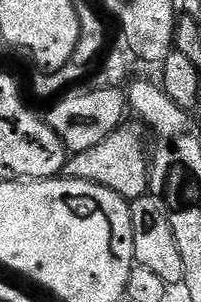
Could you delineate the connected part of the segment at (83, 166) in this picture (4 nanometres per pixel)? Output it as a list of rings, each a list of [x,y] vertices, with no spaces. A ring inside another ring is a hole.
[[[124,124],[105,136],[101,144],[88,150],[72,153],[67,159],[65,174],[68,178],[85,180],[109,188],[123,198],[134,200],[149,190],[149,142],[142,125]],[[143,134],[144,138],[143,139]]]

